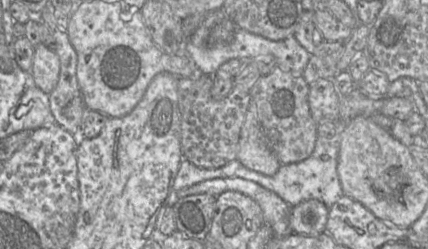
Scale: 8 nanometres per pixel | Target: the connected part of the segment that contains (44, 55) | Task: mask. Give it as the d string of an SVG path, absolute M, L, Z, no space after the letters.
M41 43L37 44L34 47L30 72L37 87L50 94L58 83L60 73L60 60L56 52Z

